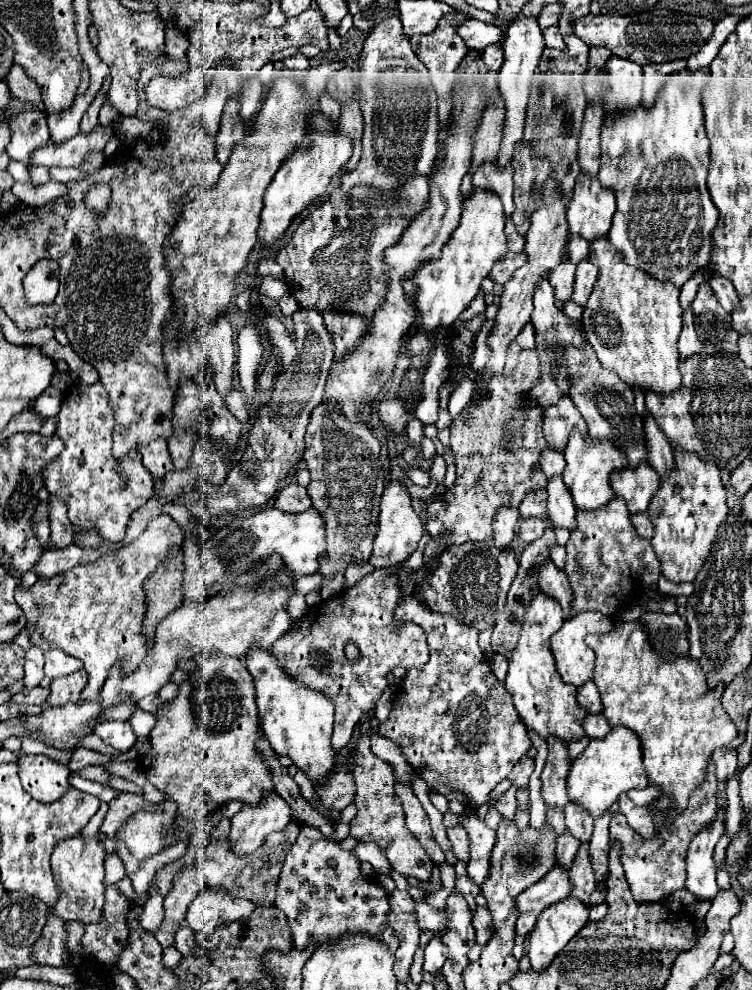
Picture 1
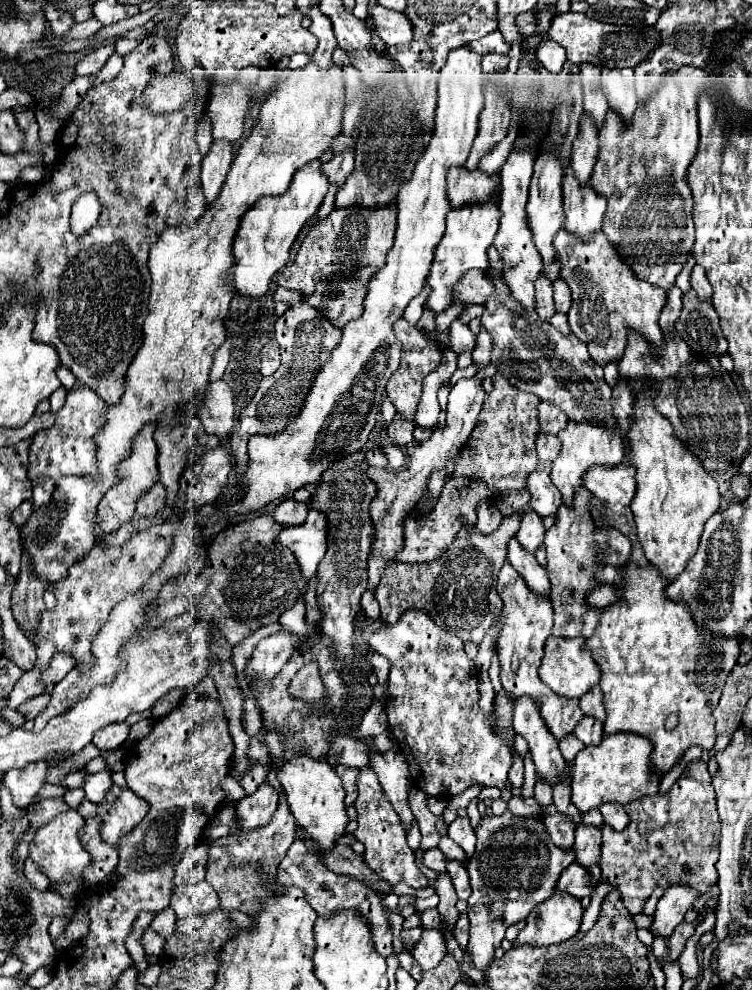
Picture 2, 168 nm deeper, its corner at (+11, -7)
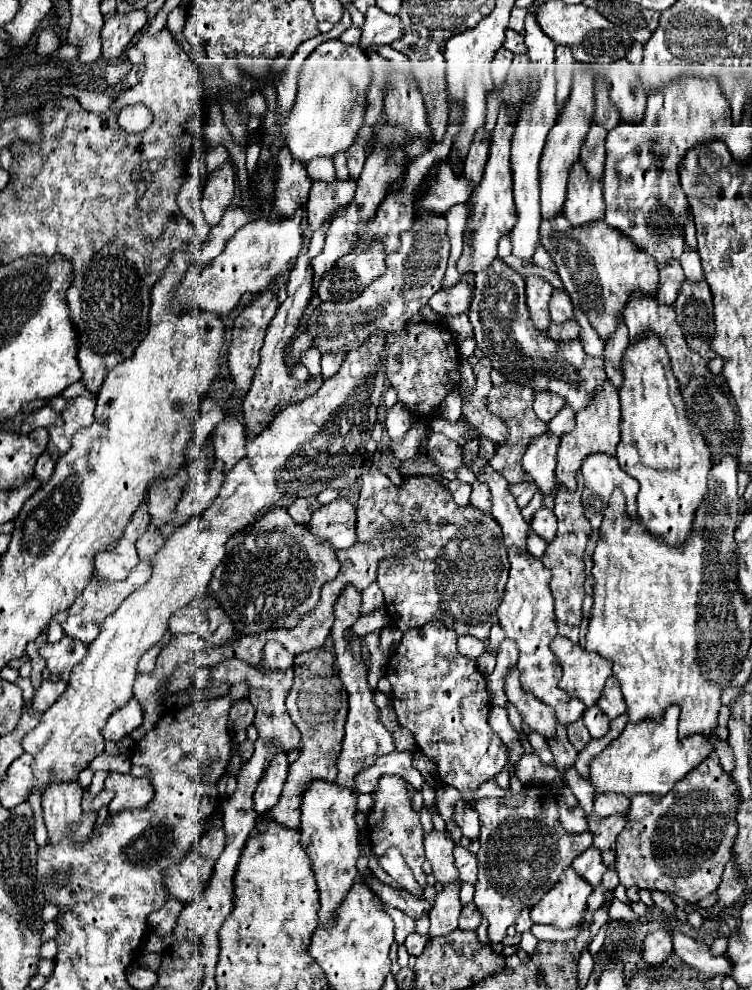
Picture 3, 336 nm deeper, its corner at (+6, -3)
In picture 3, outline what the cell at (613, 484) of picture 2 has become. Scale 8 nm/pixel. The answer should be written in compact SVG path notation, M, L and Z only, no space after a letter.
M592 453L582 461L582 475L584 475L584 491L582 491L582 507L584 515L590 521L592 529L599 529L602 523L602 512L607 508L610 495L614 487L620 487L626 501L628 513L632 521L636 517L636 495L640 485L620 469L618 461L606 453Z

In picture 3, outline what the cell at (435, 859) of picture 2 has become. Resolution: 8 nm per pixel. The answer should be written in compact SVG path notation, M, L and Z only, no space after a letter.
M488 780L484 782L479 788L479 790L476 791L474 794L474 801L470 803L470 805L474 805L476 801L480 798L484 797L497 797L497 798L502 798L504 796L504 791L498 787L498 785L495 783L495 781Z

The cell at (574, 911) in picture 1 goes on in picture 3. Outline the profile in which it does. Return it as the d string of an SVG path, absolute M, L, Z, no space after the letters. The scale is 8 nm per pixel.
M568 867L558 883L544 893L544 897L532 907L532 921L552 925L558 929L570 929L580 925L586 909L586 899L592 893L592 885Z

